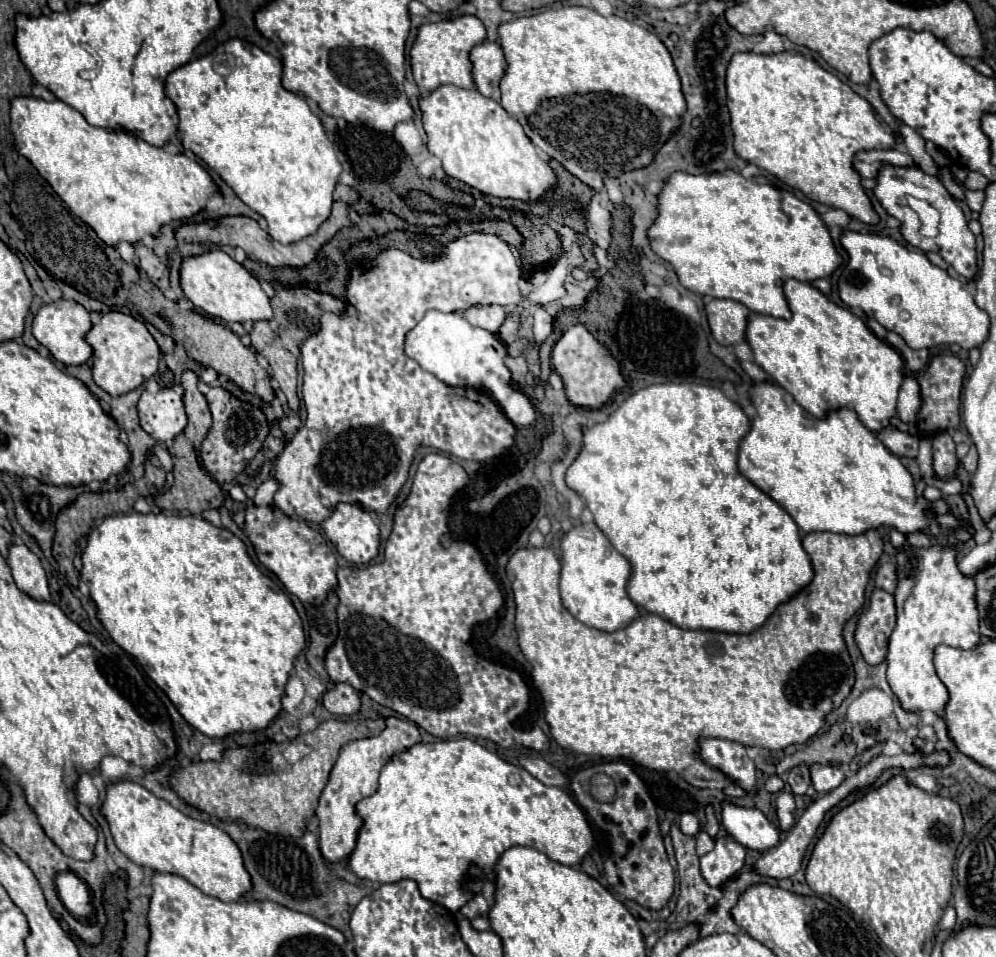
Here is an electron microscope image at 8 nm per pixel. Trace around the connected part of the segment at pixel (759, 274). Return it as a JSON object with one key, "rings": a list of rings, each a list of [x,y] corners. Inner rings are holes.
{"rings":[[[733,170],[701,176],[671,174],[659,194],[659,218],[649,228],[649,236],[653,250],[675,268],[679,282],[691,292],[731,298],[745,304],[751,312],[785,320],[791,318],[791,310],[783,294],[783,282],[789,278],[801,282],[827,278],[843,262],[825,222],[811,204],[799,200],[793,192],[771,186],[765,176],[747,180]]]}

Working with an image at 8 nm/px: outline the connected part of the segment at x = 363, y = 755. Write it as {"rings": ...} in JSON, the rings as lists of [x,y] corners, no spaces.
{"rings":[[[393,716],[393,718],[387,718],[387,728],[379,736],[367,738],[367,740],[353,740],[343,746],[339,760],[331,770],[329,782],[321,794],[319,808],[317,808],[317,818],[319,818],[319,828],[321,828],[319,848],[321,848],[321,856],[325,858],[325,862],[329,864],[347,862],[349,854],[355,850],[357,834],[363,826],[363,818],[357,814],[357,808],[355,808],[357,802],[377,792],[379,772],[393,756],[397,756],[399,752],[405,752],[407,748],[419,742],[421,742],[419,728],[409,720]]]}

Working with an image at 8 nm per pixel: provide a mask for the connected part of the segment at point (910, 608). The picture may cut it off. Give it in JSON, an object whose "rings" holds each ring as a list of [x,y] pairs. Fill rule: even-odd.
{"rings":[[[909,544],[897,552],[897,624],[889,636],[887,652],[887,682],[907,712],[931,710],[937,716],[945,714],[949,692],[935,674],[933,650],[939,644],[971,650],[977,648],[979,614],[975,606],[975,582],[957,570],[955,550],[933,546],[929,550],[915,550]]]}

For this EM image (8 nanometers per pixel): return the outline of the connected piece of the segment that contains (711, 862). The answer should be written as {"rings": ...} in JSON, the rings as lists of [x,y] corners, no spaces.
{"rings":[[[717,836],[715,848],[701,858],[701,874],[709,886],[721,886],[745,866],[745,848],[731,836]]]}

